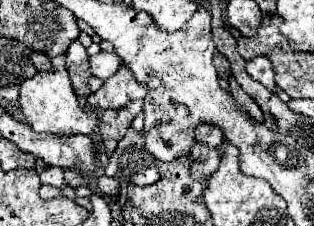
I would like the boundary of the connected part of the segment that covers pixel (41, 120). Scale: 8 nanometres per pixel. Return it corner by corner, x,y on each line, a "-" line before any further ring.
57,56
51,60
51,70
47,74
37,74
19,86
19,108
37,134
91,134
99,122
95,112
83,112
77,104
77,96
71,88
69,74
65,70
65,58

